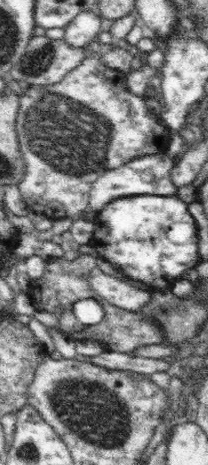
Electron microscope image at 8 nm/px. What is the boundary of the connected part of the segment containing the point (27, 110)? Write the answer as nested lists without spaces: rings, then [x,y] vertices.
[[[93,53],[89,55],[81,65],[71,71],[71,73],[62,81],[59,81],[59,83],[47,86],[30,86],[27,88],[26,94],[20,97],[16,131],[20,151],[26,163],[26,173],[25,177],[22,179],[23,181],[19,183],[18,188],[31,212],[39,213],[39,215],[46,215],[53,220],[63,216],[72,217],[88,204],[88,198],[90,197],[89,192],[91,192],[92,184],[95,183],[97,178],[101,177],[103,173],[112,169],[117,169],[117,167],[122,166],[123,163],[127,163],[127,161],[131,161],[131,159],[135,159],[135,157],[141,157],[141,155],[146,156],[165,153],[167,141],[171,135],[170,129],[165,125],[161,125],[162,121],[157,121],[159,118],[156,117],[156,119],[153,119],[153,117],[149,115],[143,97],[131,95],[124,81],[125,73],[121,70],[111,70],[109,67],[102,65],[100,62],[101,56],[103,56],[102,53]]]

